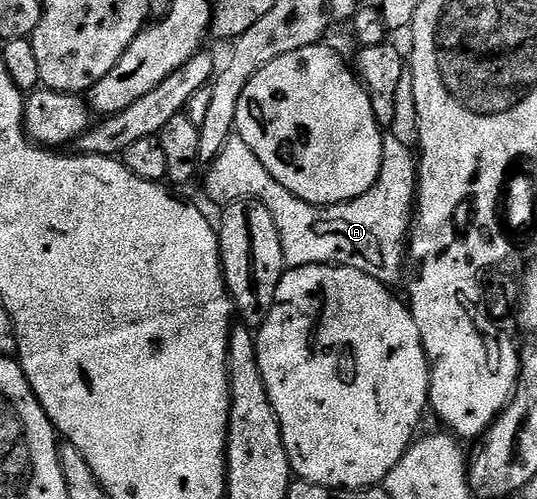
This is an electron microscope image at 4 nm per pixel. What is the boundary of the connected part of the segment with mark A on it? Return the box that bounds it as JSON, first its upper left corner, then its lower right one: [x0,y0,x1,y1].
[204,134,418,286]

